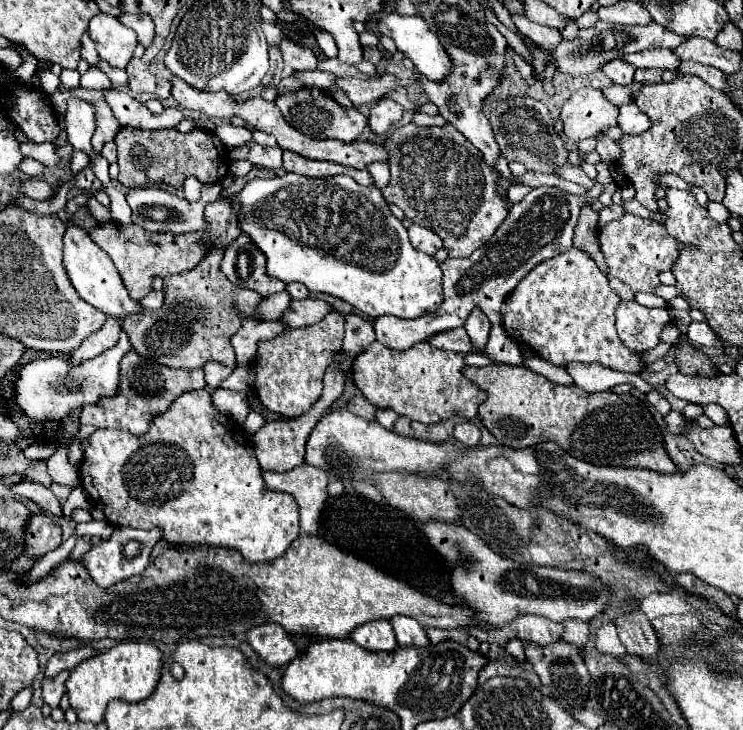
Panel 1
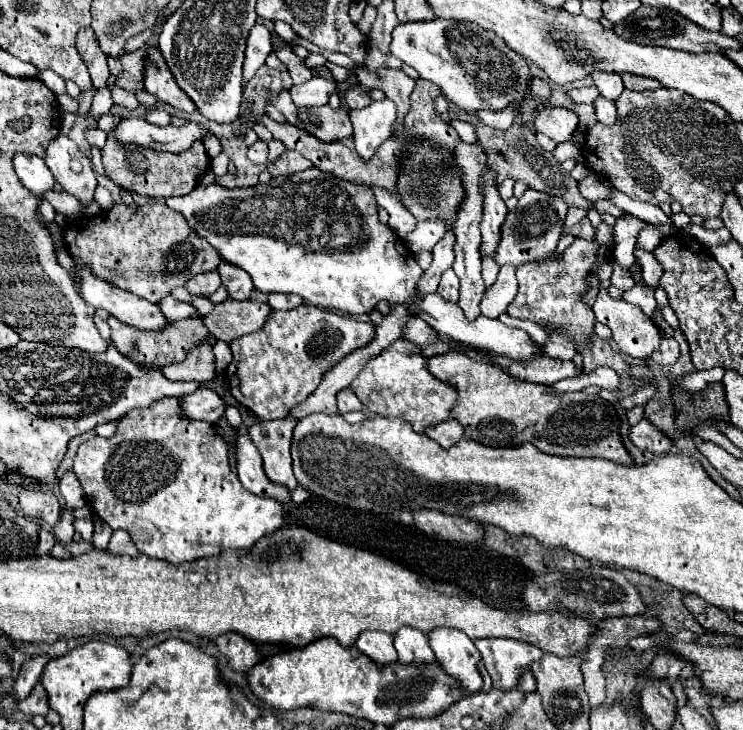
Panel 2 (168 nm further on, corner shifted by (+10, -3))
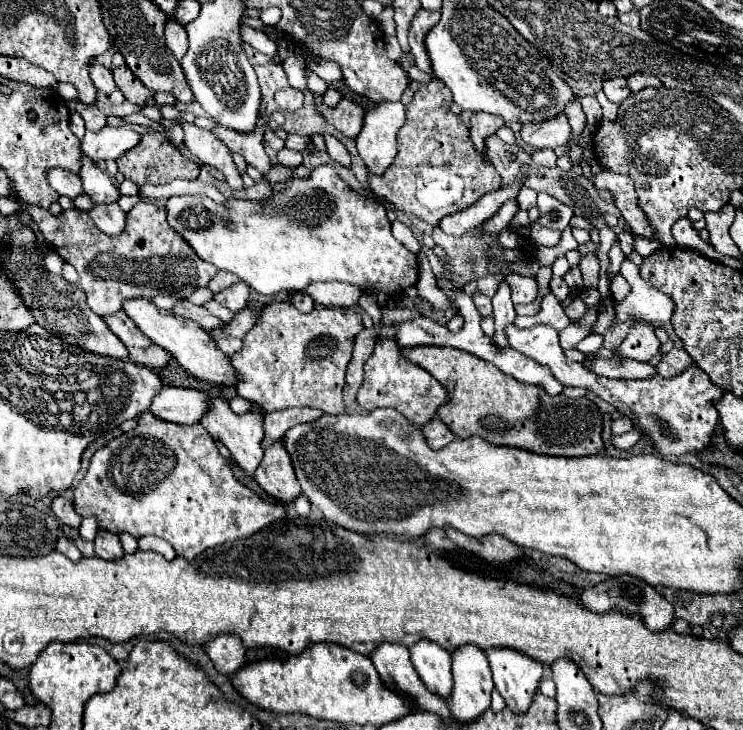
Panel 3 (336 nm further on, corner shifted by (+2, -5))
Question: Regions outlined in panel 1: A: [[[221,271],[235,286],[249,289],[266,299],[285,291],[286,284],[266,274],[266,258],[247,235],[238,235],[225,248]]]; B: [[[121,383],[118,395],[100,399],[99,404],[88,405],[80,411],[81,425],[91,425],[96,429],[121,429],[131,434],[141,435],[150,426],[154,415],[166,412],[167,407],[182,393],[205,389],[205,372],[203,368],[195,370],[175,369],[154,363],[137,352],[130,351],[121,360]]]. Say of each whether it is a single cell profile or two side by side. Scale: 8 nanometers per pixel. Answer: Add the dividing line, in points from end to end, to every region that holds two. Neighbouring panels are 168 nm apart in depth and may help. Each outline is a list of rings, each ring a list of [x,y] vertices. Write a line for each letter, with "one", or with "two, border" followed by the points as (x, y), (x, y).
A: one
B: one

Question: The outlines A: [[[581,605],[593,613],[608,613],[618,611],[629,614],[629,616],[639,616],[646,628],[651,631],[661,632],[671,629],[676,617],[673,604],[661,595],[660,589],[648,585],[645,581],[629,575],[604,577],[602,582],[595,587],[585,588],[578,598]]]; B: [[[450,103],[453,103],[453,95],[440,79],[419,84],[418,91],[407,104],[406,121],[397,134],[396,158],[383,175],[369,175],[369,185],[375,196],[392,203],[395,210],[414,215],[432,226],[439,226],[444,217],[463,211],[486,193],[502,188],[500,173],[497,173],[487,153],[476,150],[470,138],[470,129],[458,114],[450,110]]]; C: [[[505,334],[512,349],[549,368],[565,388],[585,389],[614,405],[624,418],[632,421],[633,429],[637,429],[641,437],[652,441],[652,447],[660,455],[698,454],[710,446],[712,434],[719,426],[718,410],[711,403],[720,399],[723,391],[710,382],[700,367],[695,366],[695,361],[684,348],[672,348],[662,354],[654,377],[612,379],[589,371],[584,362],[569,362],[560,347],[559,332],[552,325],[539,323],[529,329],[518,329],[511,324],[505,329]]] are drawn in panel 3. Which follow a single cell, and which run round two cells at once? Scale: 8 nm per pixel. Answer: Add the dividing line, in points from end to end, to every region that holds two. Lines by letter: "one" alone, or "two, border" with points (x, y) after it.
A: one
B: one
C: two, border (694, 366), (689, 366), (679, 374), (672, 376), (657, 374)

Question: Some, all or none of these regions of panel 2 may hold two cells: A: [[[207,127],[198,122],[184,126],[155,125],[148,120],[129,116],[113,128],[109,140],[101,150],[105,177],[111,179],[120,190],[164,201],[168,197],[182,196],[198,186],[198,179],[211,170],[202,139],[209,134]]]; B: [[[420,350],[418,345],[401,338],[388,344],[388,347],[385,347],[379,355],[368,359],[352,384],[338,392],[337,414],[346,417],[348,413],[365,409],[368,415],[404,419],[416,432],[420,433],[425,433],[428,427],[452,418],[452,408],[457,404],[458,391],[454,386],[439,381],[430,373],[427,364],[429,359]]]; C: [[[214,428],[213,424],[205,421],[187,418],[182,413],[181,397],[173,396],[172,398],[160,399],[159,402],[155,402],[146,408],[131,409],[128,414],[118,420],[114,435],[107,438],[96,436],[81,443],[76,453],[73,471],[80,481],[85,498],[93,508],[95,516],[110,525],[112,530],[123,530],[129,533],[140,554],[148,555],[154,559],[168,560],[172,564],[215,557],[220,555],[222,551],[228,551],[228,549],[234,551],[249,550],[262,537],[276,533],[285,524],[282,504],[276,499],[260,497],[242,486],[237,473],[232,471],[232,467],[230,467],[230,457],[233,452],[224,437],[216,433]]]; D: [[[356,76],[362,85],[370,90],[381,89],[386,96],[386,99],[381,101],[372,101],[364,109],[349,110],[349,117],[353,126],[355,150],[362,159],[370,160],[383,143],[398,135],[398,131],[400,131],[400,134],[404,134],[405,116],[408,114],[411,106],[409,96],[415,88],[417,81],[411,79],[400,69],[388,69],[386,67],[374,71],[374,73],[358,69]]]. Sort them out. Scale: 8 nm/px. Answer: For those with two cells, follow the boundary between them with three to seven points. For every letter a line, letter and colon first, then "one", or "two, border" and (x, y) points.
A: two, border (110, 135), (121, 142), (132, 142), (174, 153), (185, 150), (197, 139), (201, 140)
B: two, border (349, 385), (349, 388), (364, 408)
C: one
D: two, border (386, 98), (389, 98), (396, 107), (396, 119), (392, 123), (392, 133), (394, 136)

